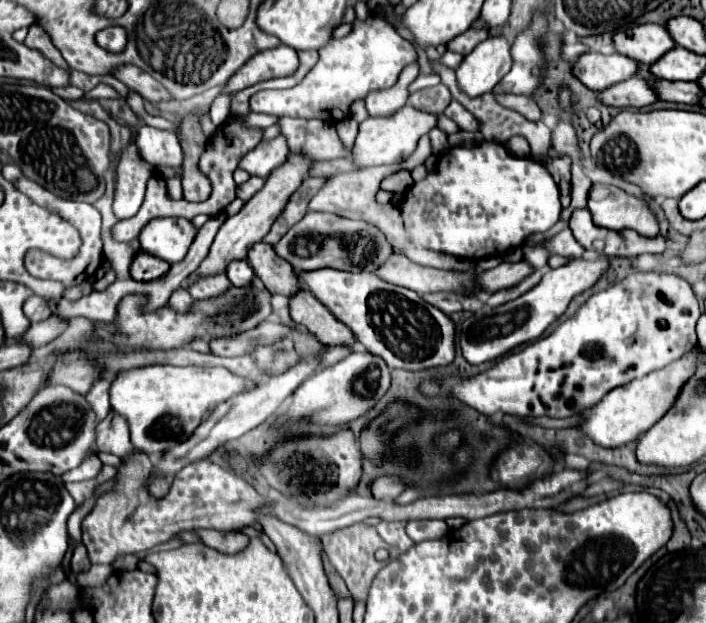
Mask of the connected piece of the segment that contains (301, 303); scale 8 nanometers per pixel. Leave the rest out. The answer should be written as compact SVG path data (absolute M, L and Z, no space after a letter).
M300 290L300 294L292 296L290 316L296 324L306 326L308 332L324 346L352 348L356 344L352 330L334 318L332 312L322 302L318 302L314 294L310 294L310 290Z

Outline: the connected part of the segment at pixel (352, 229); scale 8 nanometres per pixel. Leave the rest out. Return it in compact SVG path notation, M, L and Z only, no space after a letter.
M308 212L296 226L292 226L280 238L274 250L298 272L320 270L320 268L374 272L392 254L392 246L386 242L384 234L380 234L378 228L360 220L348 220L336 214L322 214L322 212Z

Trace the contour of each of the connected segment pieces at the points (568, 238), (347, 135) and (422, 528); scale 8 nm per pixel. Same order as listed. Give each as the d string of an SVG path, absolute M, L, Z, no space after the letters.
M566 228L566 230L562 230L560 234L556 234L554 238L564 238L564 248L562 248L562 256L570 262L570 260L576 260L576 258L582 258L582 254L586 252L578 242L576 242L576 238L574 238L574 234L572 234L572 230L570 228Z
M354 118L340 120L340 124L336 124L336 130L338 130L338 136L345 147L352 149L358 134L358 122Z
M412 520L406 524L406 534L414 542L424 542L432 538L440 538L448 532L448 526L444 520Z

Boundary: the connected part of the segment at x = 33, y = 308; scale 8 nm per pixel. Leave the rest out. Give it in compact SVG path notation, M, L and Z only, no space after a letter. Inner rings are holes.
M30 296L24 302L24 314L28 316L30 322L38 322L38 320L46 320L50 316L50 310L48 310L48 304L44 298Z

